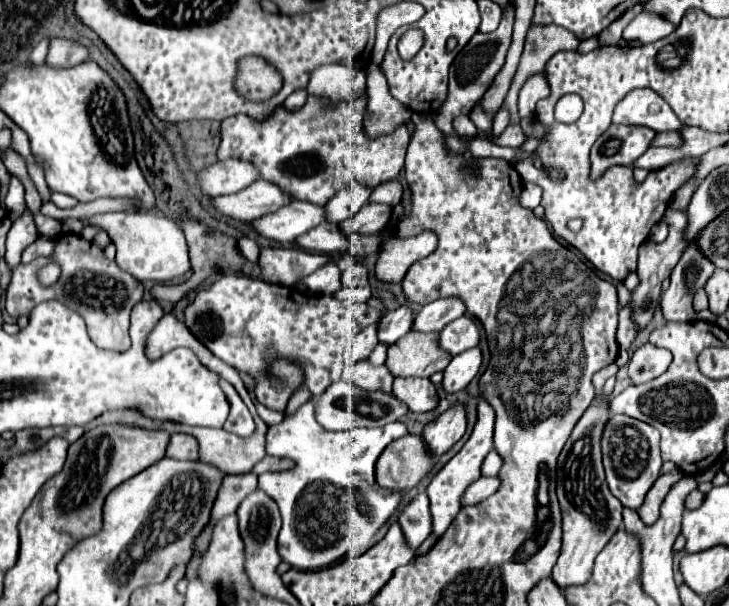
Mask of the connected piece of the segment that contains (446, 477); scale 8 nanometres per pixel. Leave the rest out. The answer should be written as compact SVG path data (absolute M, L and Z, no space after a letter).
M481 400L477 404L477 424L473 428L471 438L463 444L463 448L433 476L429 488L427 488L427 496L431 500L431 516L433 516L433 534L437 538L441 538L445 534L445 530L449 528L449 524L453 522L453 518L457 516L461 504L461 494L463 490L467 490L467 486L471 482L475 482L481 476L481 462L483 458L491 452L493 448L493 424L495 424L495 412L493 408Z

